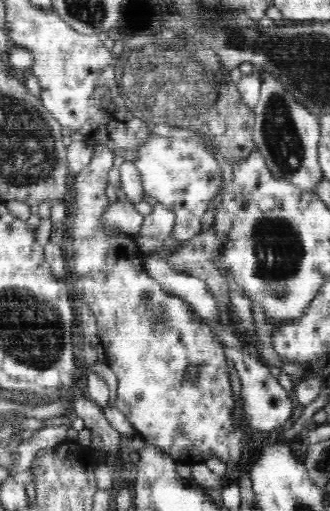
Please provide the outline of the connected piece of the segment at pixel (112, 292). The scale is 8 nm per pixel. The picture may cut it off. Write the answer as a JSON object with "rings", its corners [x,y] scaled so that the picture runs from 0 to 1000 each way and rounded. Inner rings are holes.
{"rings":[[[312,284],[288,286],[282,297],[273,321],[218,350],[230,368],[230,411],[218,427],[218,509],[230,548],[215,552],[215,560],[233,568],[230,579],[248,591],[270,593],[273,607],[291,620],[303,677],[318,687],[318,710],[339,720],[355,740],[358,781],[348,796],[382,812],[415,849],[448,869],[479,875],[524,896],[533,906],[582,912],[655,894],[709,914],[733,900],[758,853],[730,834],[709,834],[703,810],[715,798],[715,783],[691,730],[697,706],[679,693],[645,640],[615,628],[570,589],[503,571],[470,544],[445,536],[409,462],[339,456],[309,444],[309,415],[333,399],[321,368],[348,303],[345,295]],[[582,712],[603,720],[606,730],[591,746],[564,746],[564,724]]]}

